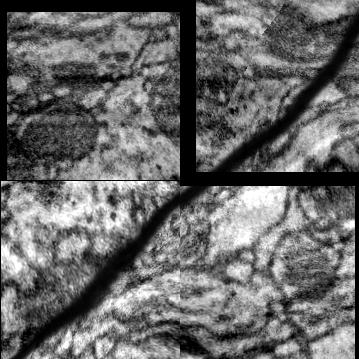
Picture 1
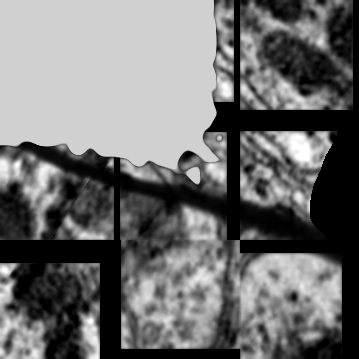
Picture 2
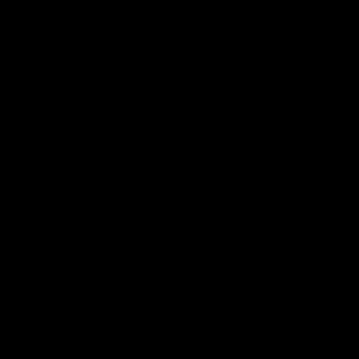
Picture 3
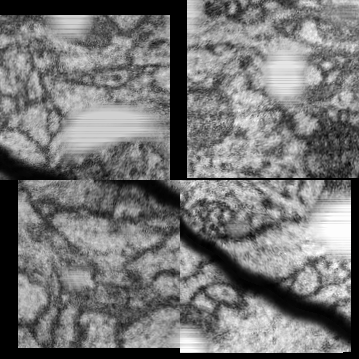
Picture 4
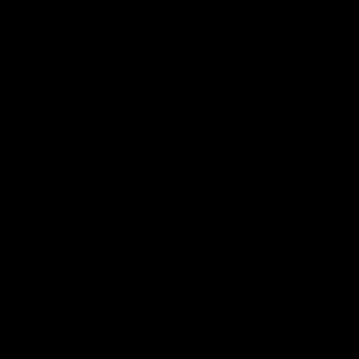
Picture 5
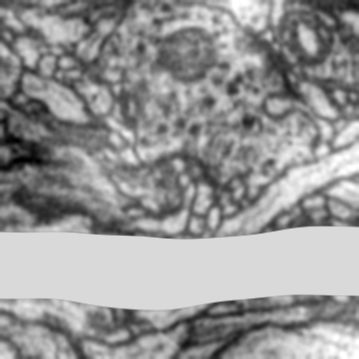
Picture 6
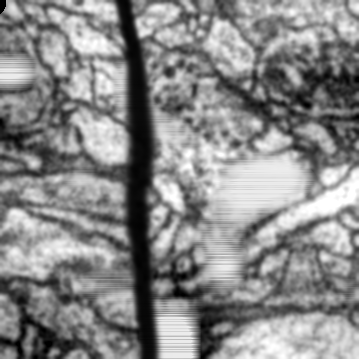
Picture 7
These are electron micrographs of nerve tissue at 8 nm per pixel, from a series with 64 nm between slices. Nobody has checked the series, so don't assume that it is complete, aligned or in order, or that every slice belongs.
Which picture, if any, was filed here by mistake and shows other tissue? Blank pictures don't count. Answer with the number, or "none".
2

